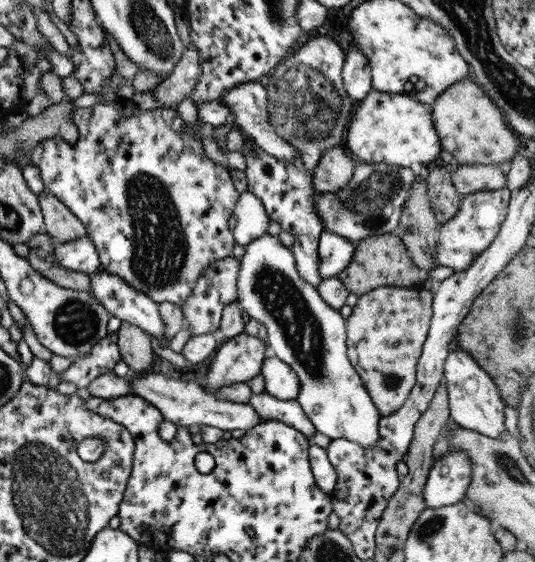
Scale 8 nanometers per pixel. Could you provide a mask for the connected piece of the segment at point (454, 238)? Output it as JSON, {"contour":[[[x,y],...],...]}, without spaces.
{"contour":[[[507,187],[463,195],[455,216],[447,223],[439,225],[438,242],[433,253],[434,261],[439,266],[453,268],[455,272],[466,271],[471,263],[495,241],[507,216],[509,202],[510,190]]]}

